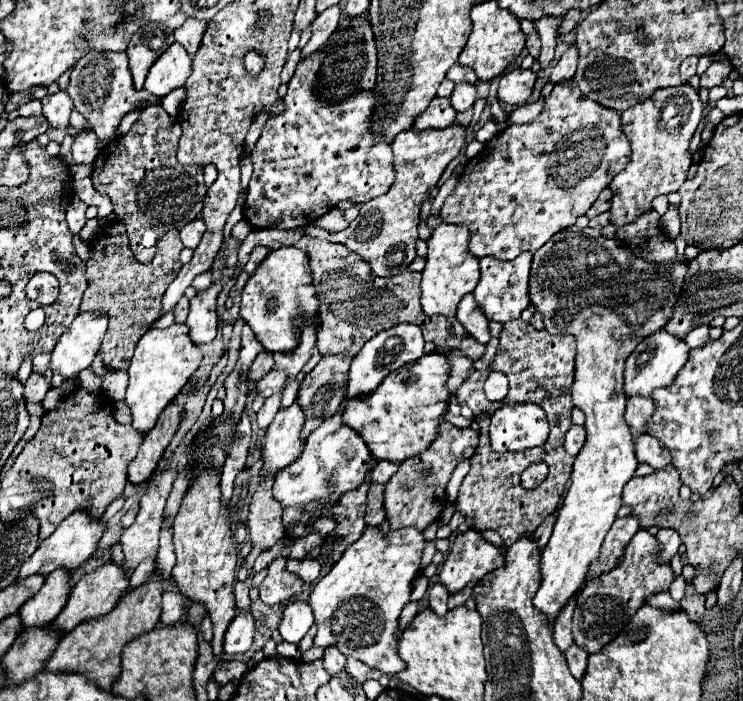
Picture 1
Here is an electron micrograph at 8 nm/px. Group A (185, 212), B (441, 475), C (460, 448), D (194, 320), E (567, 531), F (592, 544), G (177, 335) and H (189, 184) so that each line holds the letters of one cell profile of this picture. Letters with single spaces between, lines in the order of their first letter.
A H
B C
D
E F
G

